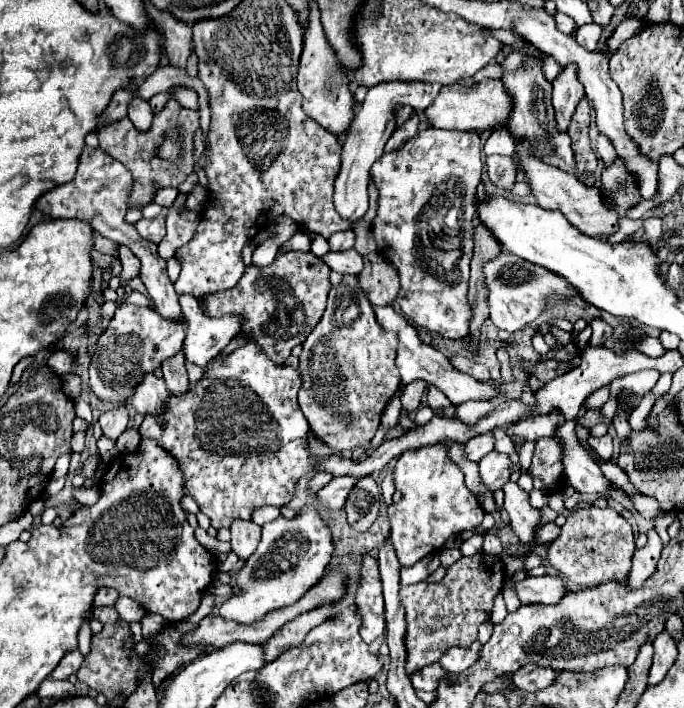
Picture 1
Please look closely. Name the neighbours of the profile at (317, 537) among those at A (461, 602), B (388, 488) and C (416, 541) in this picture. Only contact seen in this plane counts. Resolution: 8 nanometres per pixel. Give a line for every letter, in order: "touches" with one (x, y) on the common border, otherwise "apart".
A: apart
B: apart
C: apart

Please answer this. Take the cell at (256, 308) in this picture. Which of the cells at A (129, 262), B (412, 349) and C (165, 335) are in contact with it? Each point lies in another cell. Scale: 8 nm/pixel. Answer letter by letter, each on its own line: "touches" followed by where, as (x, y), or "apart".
A: apart
B: apart
C: apart

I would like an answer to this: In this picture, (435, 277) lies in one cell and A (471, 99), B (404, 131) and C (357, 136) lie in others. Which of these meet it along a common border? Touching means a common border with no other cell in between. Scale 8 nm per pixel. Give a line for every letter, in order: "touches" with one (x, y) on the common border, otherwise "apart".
A: touches (455, 131)
B: touches (402, 144)
C: touches (373, 164)

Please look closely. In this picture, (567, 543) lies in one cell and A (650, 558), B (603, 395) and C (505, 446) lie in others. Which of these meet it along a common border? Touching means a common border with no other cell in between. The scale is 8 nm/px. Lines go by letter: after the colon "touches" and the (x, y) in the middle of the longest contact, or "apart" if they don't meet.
A: touches (630, 564)
B: apart
C: apart

